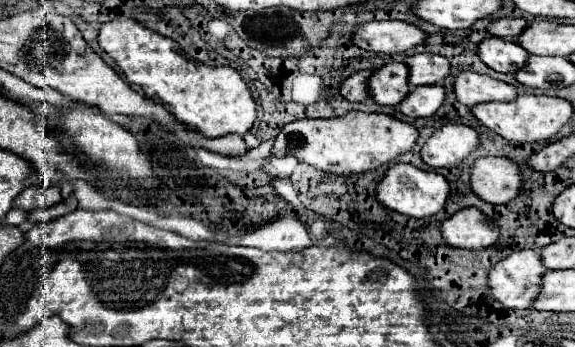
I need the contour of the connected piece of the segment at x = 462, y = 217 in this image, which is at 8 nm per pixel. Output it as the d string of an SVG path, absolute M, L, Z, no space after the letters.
M465 208L443 220L441 236L451 248L483 250L497 242L499 230L477 208Z

